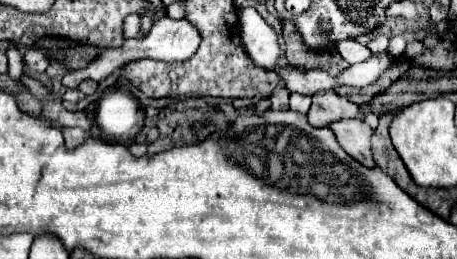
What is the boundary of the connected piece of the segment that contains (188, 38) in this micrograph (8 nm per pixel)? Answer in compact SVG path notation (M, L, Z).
M163 16L163 18L155 20L151 32L145 38L125 40L125 44L121 48L115 48L115 50L101 50L99 58L95 62L91 62L87 68L83 68L83 70L71 70L69 74L65 74L63 76L63 86L65 88L77 88L87 78L91 78L95 82L105 80L113 70L125 66L127 62L141 60L141 58L153 58L153 60L161 60L161 62L189 60L197 52L199 42L201 42L201 34L199 34L199 30L189 20L173 20L169 16Z

